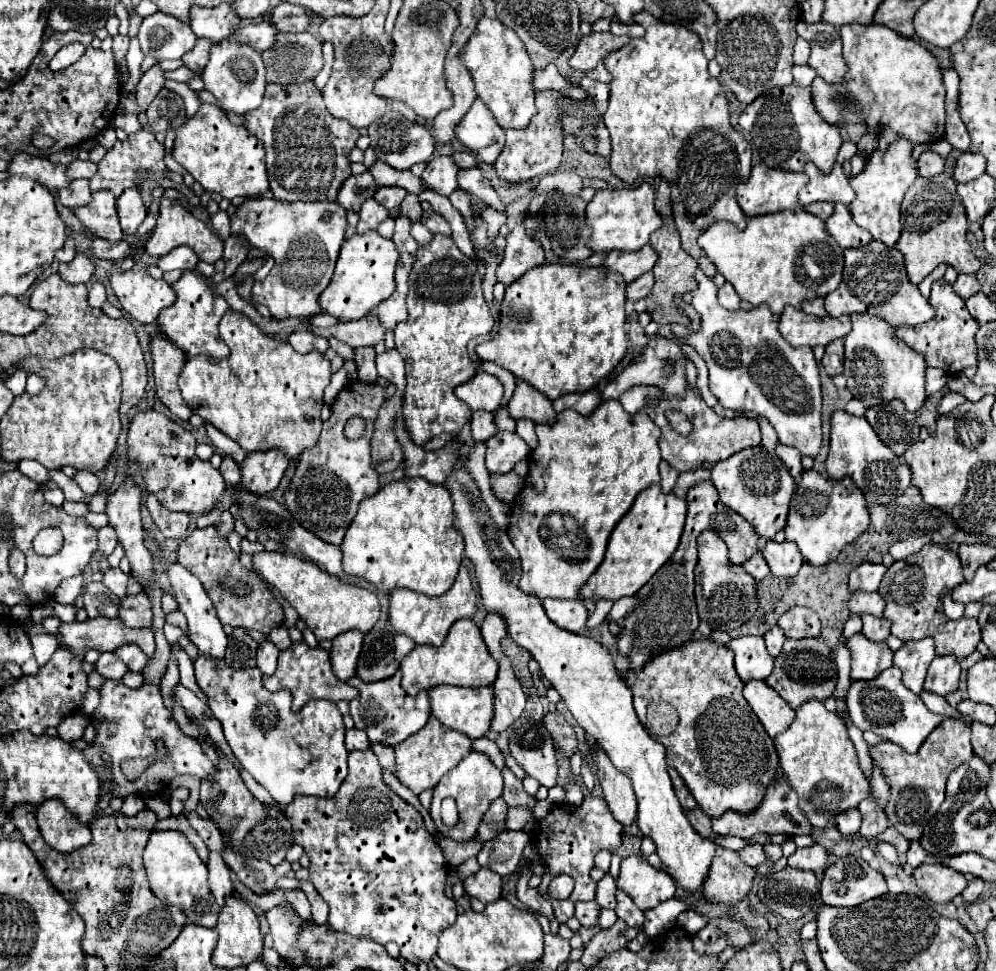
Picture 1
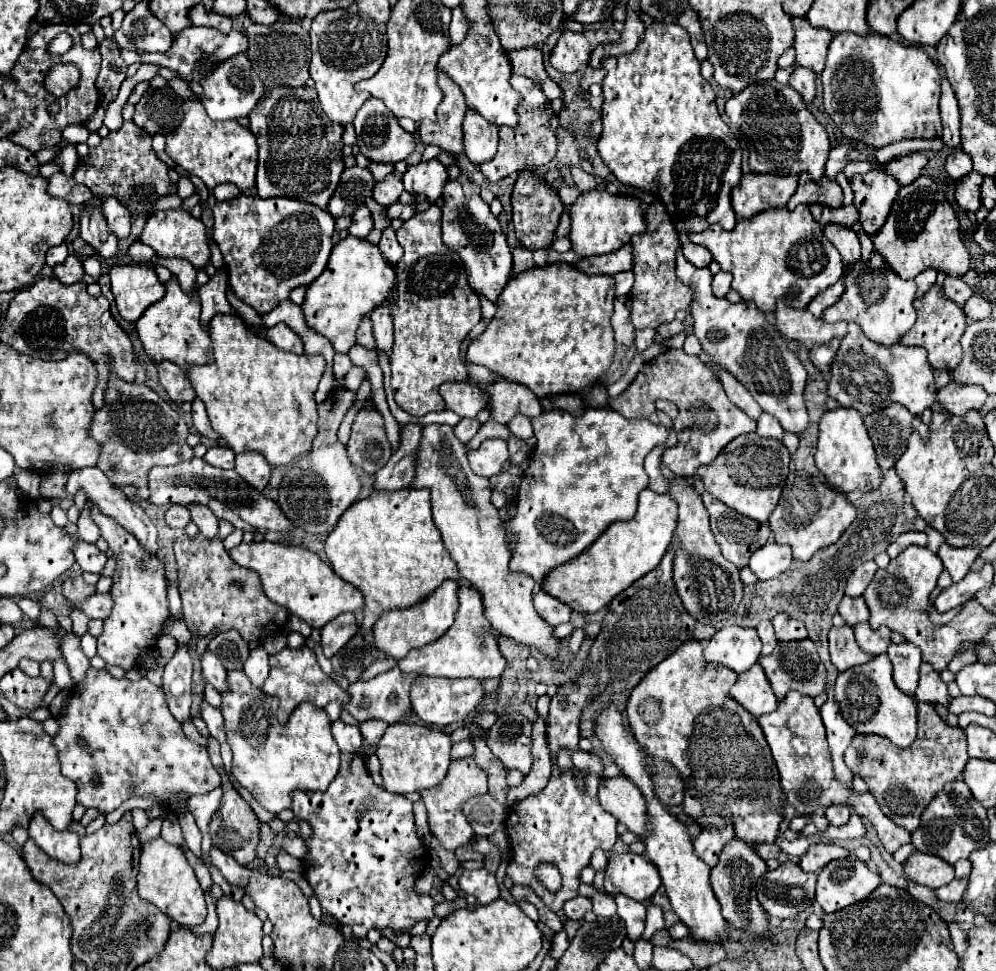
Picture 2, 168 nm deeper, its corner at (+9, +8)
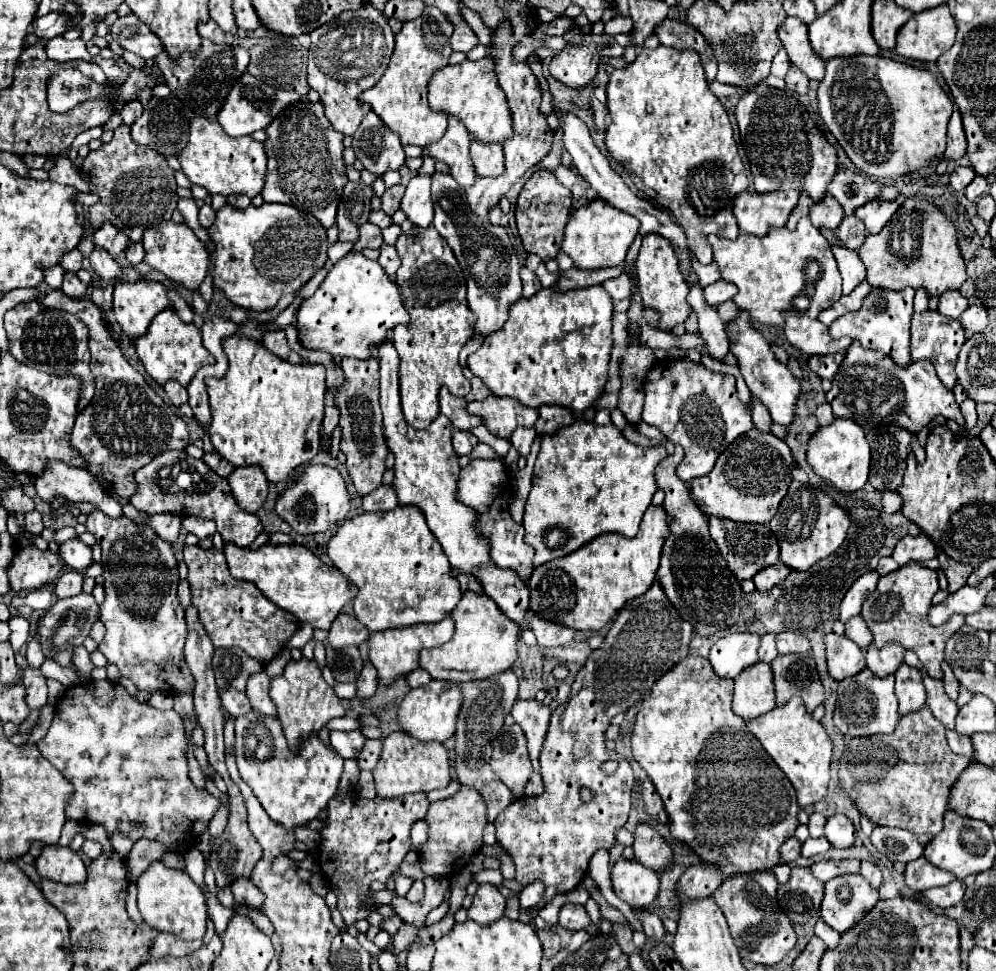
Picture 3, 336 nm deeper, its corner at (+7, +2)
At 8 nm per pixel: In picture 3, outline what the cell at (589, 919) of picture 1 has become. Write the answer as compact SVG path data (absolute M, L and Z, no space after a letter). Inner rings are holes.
M563 905L559 911L559 925L569 929L569 931L579 931L591 925L591 917L585 911L585 905Z

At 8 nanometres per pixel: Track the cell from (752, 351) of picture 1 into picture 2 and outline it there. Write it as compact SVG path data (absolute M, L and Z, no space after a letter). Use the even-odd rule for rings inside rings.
M681 253L677 255L677 275L683 283L689 283L693 291L693 333L697 335L703 353L707 353L719 367L735 375L749 389L759 407L771 417L775 417L787 433L801 435L809 425L809 415L803 399L807 371L797 359L797 355L787 347L787 341L765 319L765 315L755 307L755 303L729 303L727 299L717 299L711 291L711 271L707 267L699 269L691 265Z

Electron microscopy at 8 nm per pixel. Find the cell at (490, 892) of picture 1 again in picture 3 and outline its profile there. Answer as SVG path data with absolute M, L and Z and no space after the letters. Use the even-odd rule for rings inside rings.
M479 885L473 905L467 909L467 917L479 925L491 925L505 911L505 897L499 893L495 885Z

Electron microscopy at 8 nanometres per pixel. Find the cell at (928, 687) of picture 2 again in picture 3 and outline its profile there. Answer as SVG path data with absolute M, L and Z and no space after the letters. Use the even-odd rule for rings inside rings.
M923 675L923 683L927 689L927 707L931 709L931 713L947 727L953 729L955 727L955 717L959 713L959 707L953 699L947 697L943 683L939 679L933 679L929 675Z

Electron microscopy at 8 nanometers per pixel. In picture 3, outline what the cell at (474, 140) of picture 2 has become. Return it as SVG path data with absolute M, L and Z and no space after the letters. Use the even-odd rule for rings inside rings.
M473 141L471 159L479 177L497 177L505 169L501 145L481 145L479 141Z

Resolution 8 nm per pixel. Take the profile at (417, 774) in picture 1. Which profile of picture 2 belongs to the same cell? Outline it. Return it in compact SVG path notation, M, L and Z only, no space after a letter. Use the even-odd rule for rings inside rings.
M395 723L389 725L385 735L381 737L379 749L375 755L381 761L381 777L383 787L393 793L415 793L427 787L435 787L447 773L451 763L451 737L439 729L431 729L417 723Z

